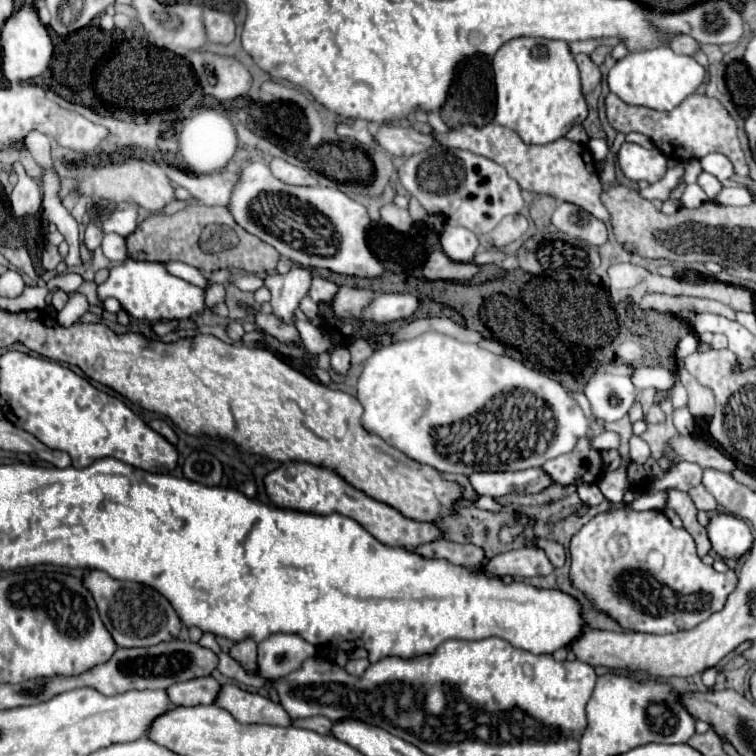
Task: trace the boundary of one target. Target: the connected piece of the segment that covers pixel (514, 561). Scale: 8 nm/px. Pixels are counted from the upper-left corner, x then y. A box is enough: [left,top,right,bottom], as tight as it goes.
[487,548,553,578]

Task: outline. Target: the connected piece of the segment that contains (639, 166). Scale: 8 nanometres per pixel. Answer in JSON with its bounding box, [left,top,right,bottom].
[617,142,667,184]

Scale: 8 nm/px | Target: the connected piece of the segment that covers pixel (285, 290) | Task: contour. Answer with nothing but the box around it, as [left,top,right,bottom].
[263,266,311,322]

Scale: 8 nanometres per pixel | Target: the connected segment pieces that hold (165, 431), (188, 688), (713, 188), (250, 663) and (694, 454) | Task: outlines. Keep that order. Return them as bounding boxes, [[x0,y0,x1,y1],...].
[[149,418,177,444],[167,676,221,706],[697,172,723,200],[229,640,257,674],[671,436,737,472]]

